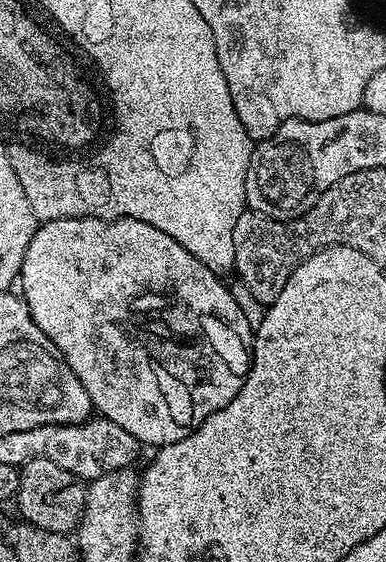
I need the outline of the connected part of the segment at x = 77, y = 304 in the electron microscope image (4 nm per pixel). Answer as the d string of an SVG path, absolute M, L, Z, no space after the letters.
M67 216L61 220L45 220L39 225L30 238L30 246L26 246L26 258L20 267L18 277L19 287L24 287L22 299L27 304L38 330L50 338L50 342L62 354L64 361L74 370L78 382L86 386L86 394L90 394L90 402L93 409L103 419L114 422L114 426L122 426L126 434L134 434L134 438L141 445L156 444L163 446L173 444L182 438L186 438L210 418L226 402L242 390L244 379L252 365L252 342L254 328L248 325L248 316L244 313L242 305L236 301L236 296L223 284L221 277L212 272L186 246L178 246L170 234L158 230L158 226L150 226L150 222L142 222L134 218L122 218L121 220L100 220L97 216Z

